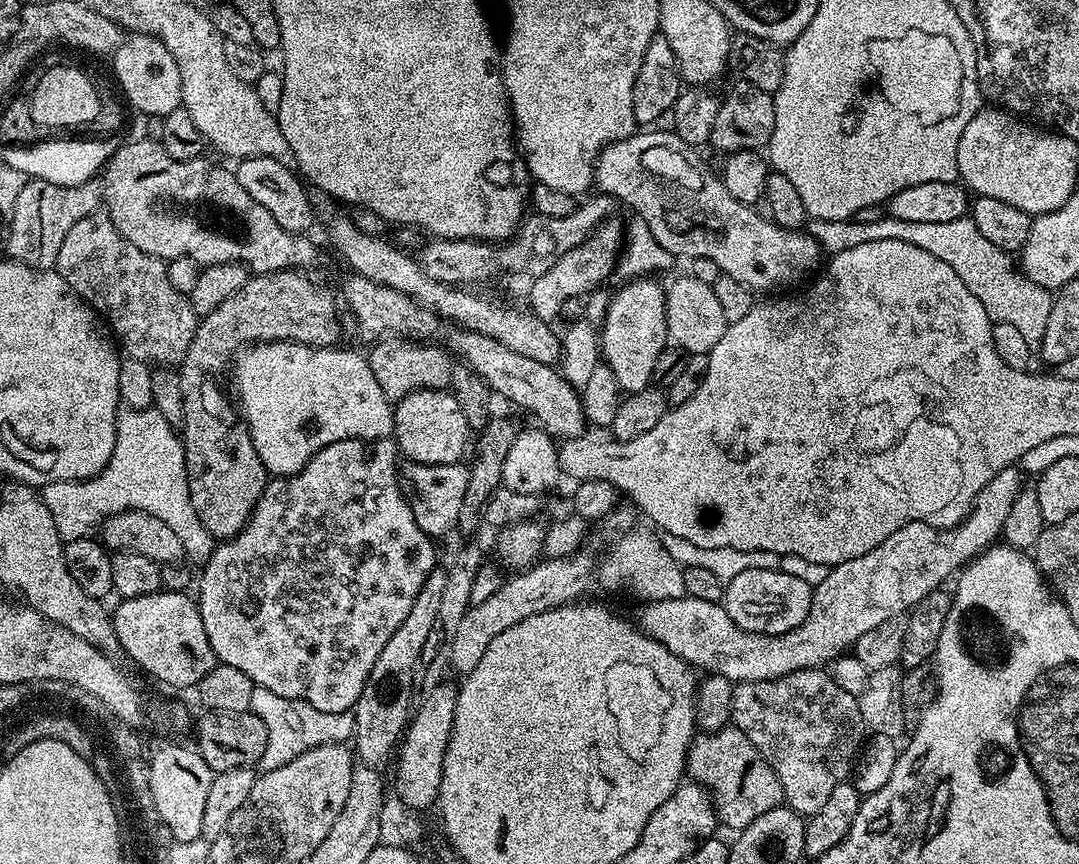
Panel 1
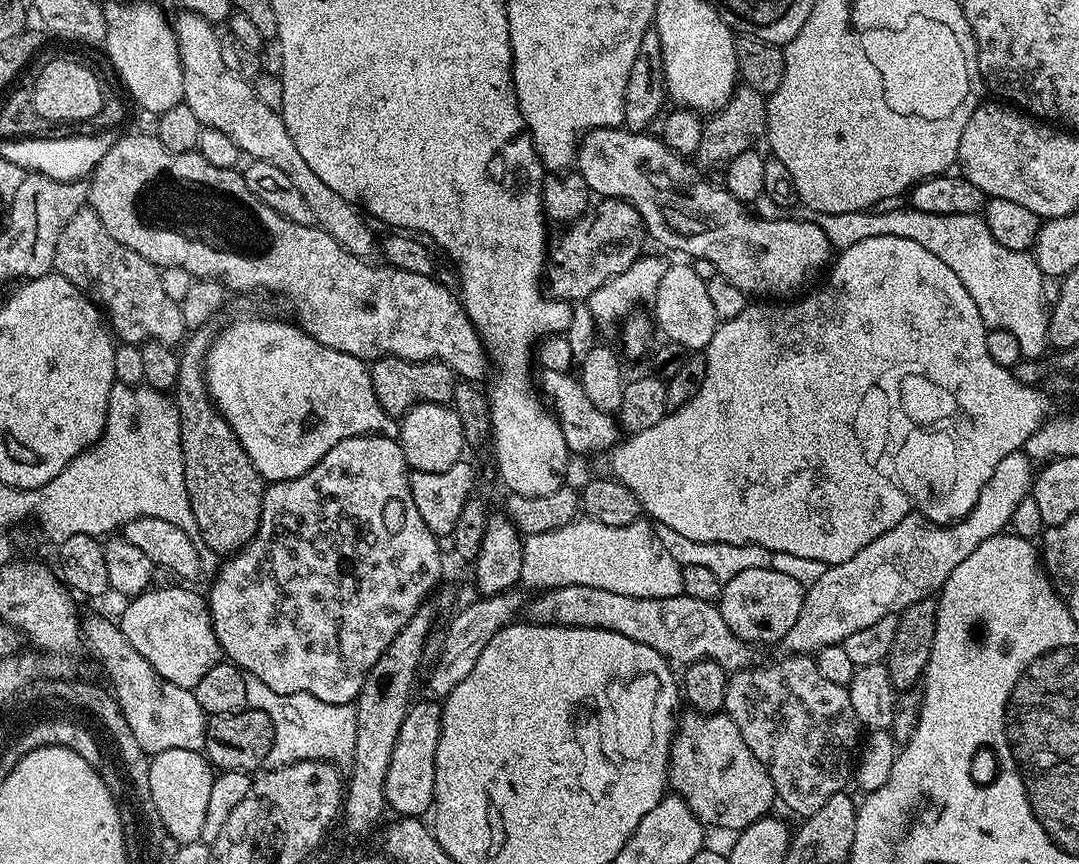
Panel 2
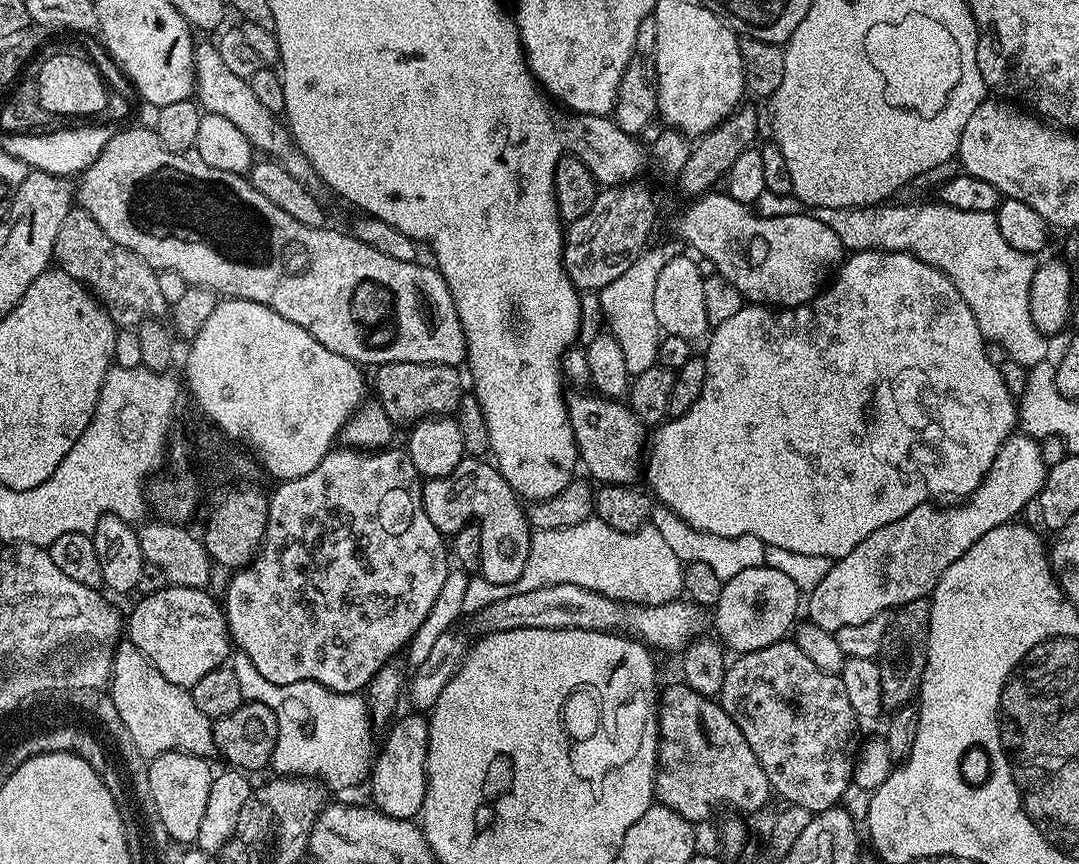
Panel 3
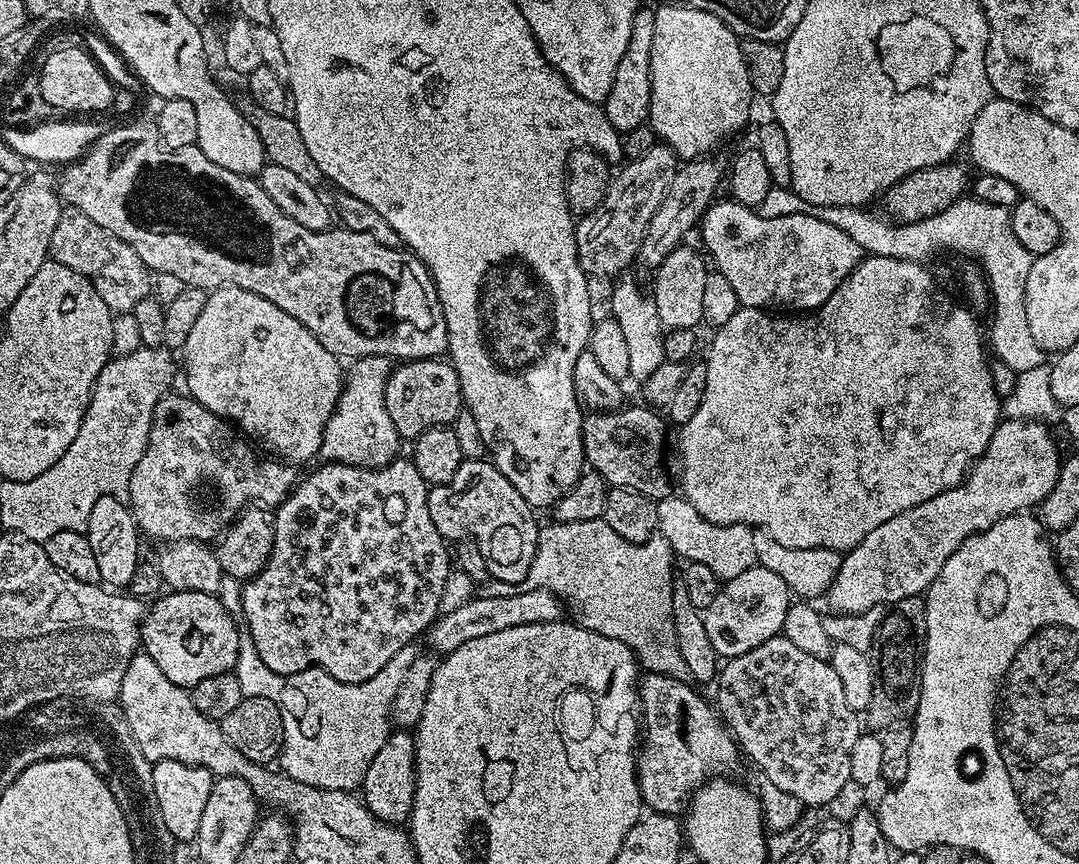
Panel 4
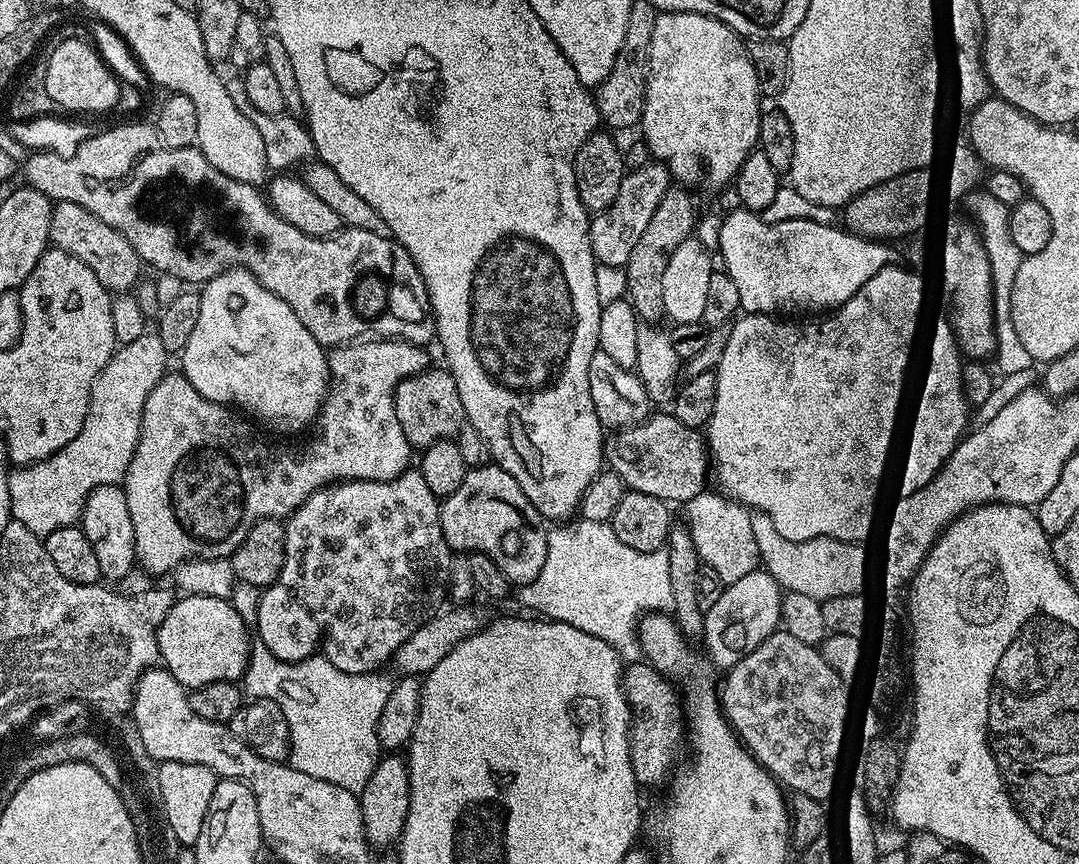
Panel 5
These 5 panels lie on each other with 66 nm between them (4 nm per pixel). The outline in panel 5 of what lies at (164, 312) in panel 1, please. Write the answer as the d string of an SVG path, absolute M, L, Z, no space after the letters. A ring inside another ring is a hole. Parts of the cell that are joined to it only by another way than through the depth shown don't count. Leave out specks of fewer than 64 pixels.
M58 200L53 203L48 239L51 247L60 248L90 266L98 282L102 282L102 286L107 288L109 293L124 294L135 289L136 281L142 275L140 255L136 253L134 246L130 246L130 242L126 242L122 233L114 230L114 226L106 226L102 218L90 214L90 210L74 202Z

